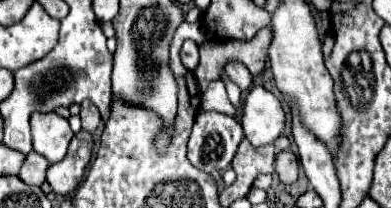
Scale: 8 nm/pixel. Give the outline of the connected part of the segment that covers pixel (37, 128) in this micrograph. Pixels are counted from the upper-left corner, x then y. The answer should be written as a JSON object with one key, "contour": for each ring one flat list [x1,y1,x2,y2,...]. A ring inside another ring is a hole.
{"contour":[[33,113,31,115,31,135,33,151,41,153,49,163,65,159,73,131,69,121,57,113]]}

